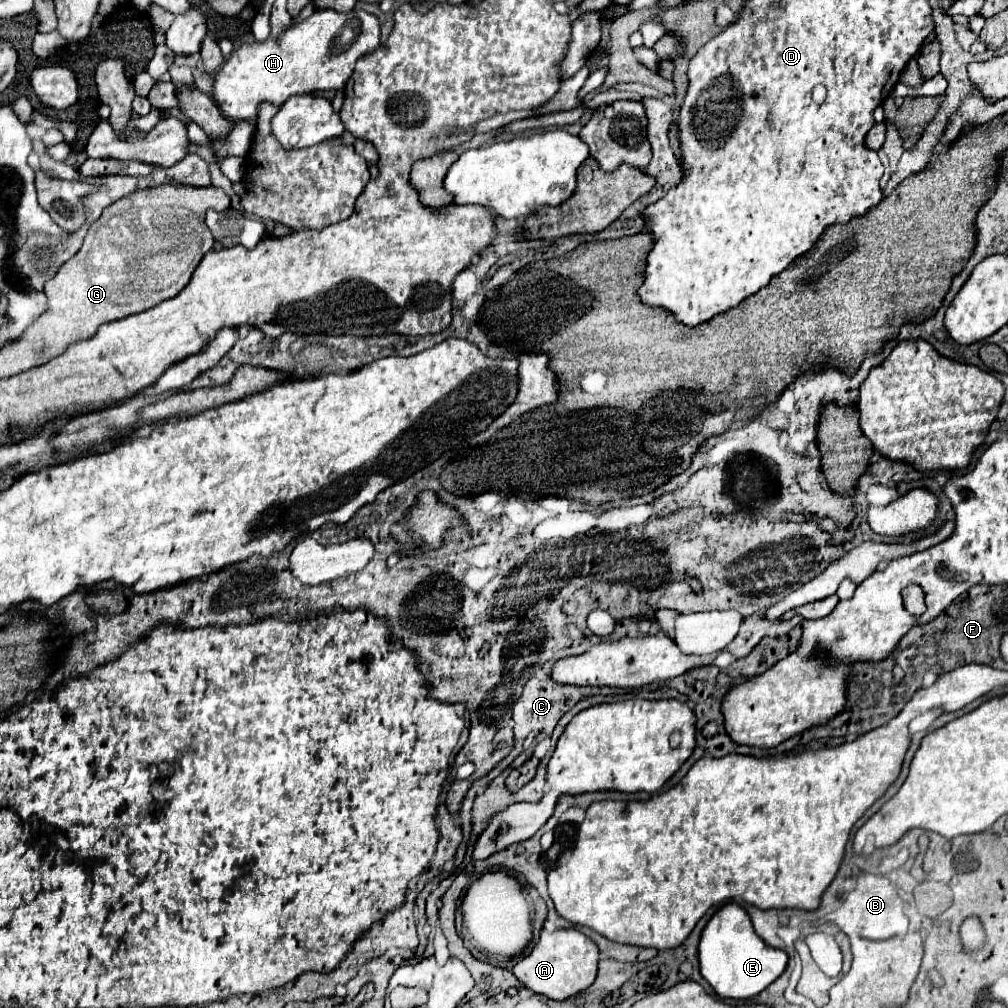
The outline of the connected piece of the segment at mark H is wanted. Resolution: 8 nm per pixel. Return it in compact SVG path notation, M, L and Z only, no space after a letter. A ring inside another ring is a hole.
M316 10L298 22L284 38L258 44L242 44L230 54L214 76L214 100L230 120L256 120L260 102L282 106L290 96L342 90L354 72L358 58L372 54L380 46L380 22L364 10Z

